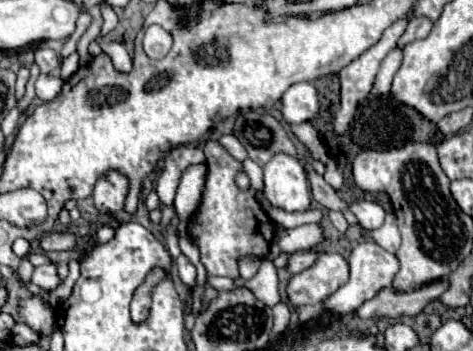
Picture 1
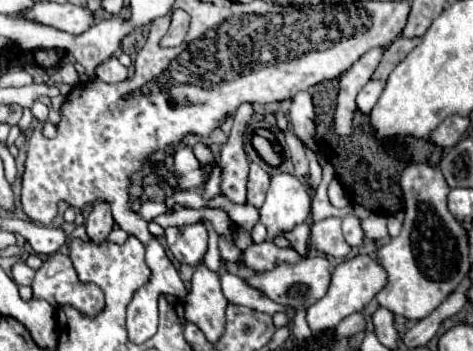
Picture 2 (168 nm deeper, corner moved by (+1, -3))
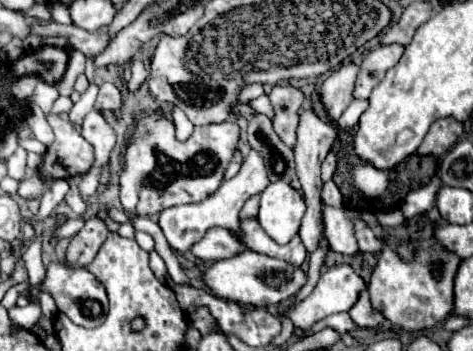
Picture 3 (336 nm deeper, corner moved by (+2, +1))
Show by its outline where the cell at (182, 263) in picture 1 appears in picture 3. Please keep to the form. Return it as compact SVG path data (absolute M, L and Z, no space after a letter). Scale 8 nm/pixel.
M251 151L245 159L243 159L243 165L241 165L241 171L229 179L229 181L223 181L221 187L211 193L207 199L199 201L199 203L189 203L189 205L177 205L177 207L169 207L165 211L161 211L159 215L159 227L163 229L165 233L165 239L167 243L171 245L173 251L177 253L185 253L185 251L191 251L191 247L201 241L205 237L205 233L213 227L225 227L227 231L233 231L237 235L241 235L241 223L239 223L239 211L243 207L243 203L253 197L253 195L259 195L263 193L263 189L269 185L269 179L267 179L267 171L265 171L265 163L263 159L259 157L259 153Z

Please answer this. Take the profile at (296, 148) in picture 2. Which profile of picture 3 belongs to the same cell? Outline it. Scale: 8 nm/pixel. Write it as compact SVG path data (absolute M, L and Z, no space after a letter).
M275 85L273 91L269 93L269 99L275 109L273 127L275 127L277 135L281 137L281 141L293 149L295 147L295 129L297 129L299 111L301 111L301 103L303 103L305 95L291 85Z

